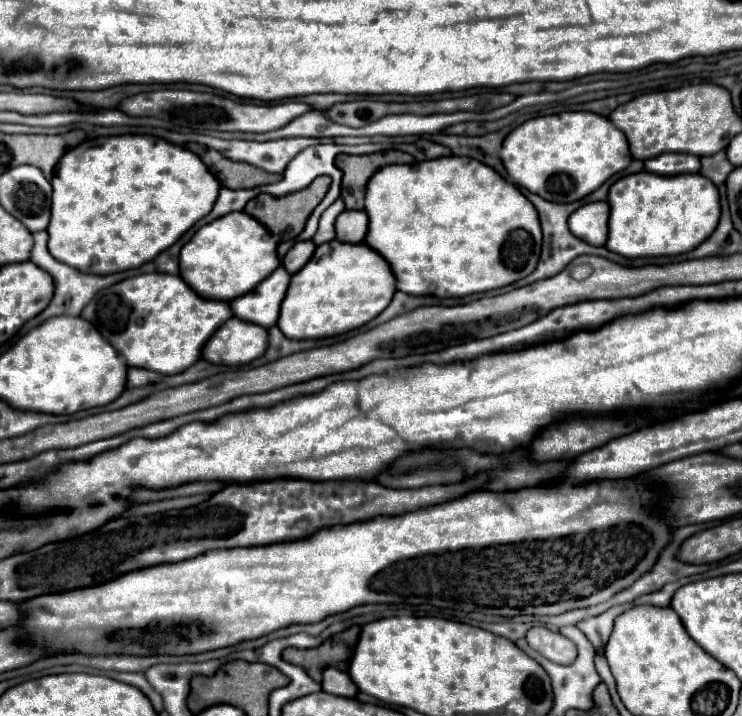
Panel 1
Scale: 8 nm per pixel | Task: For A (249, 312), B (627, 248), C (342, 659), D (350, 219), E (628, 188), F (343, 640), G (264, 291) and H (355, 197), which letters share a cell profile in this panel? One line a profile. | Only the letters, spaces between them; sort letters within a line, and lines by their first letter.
A G
B E
C F
D
H

